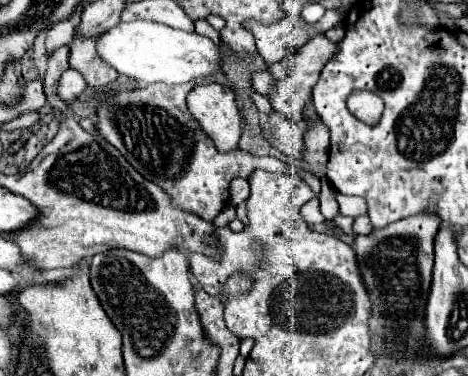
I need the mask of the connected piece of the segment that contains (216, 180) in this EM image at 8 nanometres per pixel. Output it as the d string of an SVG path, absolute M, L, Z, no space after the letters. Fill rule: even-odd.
M156 83L122 89L114 97L98 103L94 127L136 171L140 171L140 175L166 189L178 207L196 213L206 221L214 221L228 203L228 187L234 177L247 178L256 169L288 173L291 164L276 157L253 156L240 149L218 153L212 139L200 129L186 109L186 95L192 87L194 83Z

